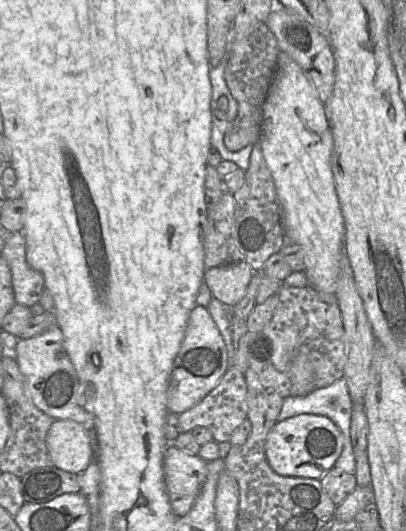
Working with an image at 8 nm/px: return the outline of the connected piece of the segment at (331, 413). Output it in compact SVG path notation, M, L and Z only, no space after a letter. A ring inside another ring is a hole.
M344 379L336 380L329 386L314 389L304 396L288 396L283 399L283 404L279 412L278 421L300 414L313 414L325 416L330 419L340 430L343 436L343 450L334 464L334 468L340 469L349 474L355 475L356 459L354 457L350 439L351 413L353 403L351 402L348 388Z

